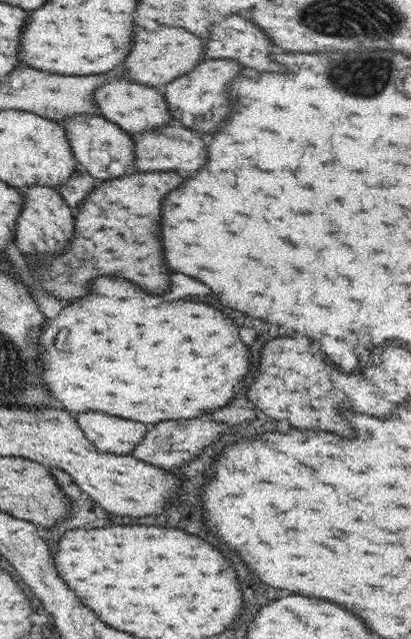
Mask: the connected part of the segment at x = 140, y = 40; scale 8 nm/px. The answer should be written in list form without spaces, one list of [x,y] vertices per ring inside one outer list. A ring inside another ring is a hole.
[[[161,28],[157,32],[139,30],[135,34],[135,48],[123,66],[128,68],[128,76],[139,84],[162,89],[163,86],[191,72],[205,59],[205,44],[183,28]]]

